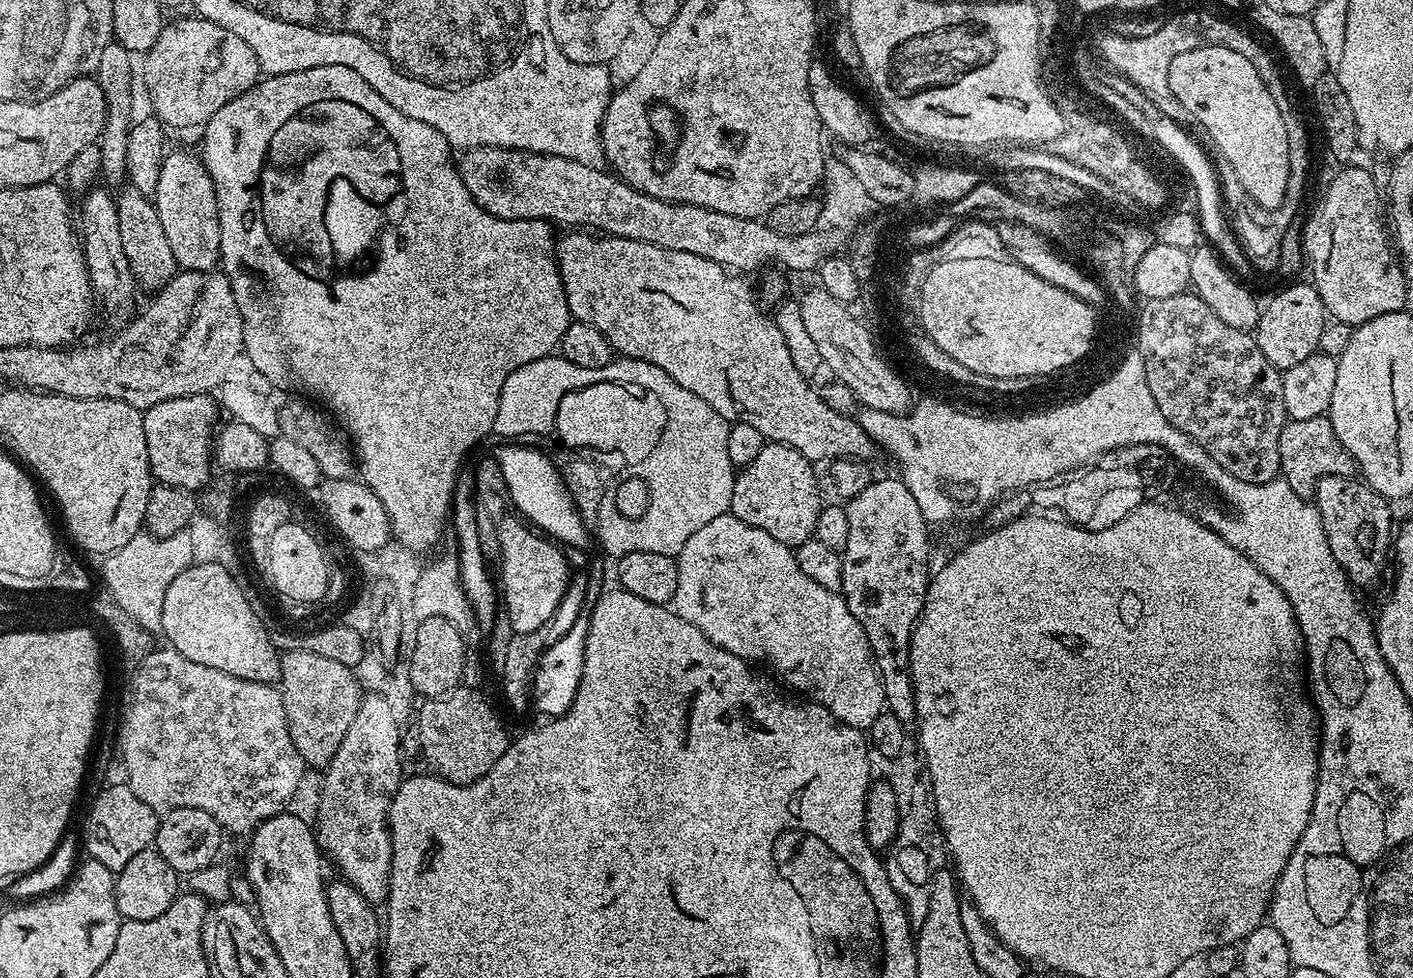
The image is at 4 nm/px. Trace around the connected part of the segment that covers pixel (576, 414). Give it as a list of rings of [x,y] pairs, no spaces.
[[[616,376],[616,380],[598,380],[588,387],[568,392],[558,404],[554,429],[557,441],[565,447],[584,452],[618,452],[626,457],[627,463],[640,463],[650,453],[660,452],[668,432],[676,432],[676,428],[672,428],[672,416],[668,416],[668,404],[664,404],[664,400],[652,392],[652,384],[640,384],[640,380],[628,380],[628,376]]]

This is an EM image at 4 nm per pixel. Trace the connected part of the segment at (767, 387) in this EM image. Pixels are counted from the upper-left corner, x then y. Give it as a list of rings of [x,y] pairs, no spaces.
[[[588,230],[569,232],[572,233],[565,240],[561,239],[558,244],[560,277],[566,294],[569,317],[578,322],[586,322],[586,326],[594,326],[594,330],[602,330],[602,334],[610,342],[613,353],[629,360],[641,360],[650,362],[650,366],[658,366],[658,370],[666,373],[670,378],[674,378],[674,382],[678,382],[678,386],[686,386],[686,390],[690,390],[690,394],[698,394],[698,398],[702,398],[702,402],[714,406],[714,410],[718,410],[718,414],[722,414],[724,420],[754,426],[754,430],[758,430],[758,434],[762,434],[765,441],[790,446],[794,450],[798,450],[798,454],[802,454],[807,460],[813,462],[847,459],[871,461],[874,445],[866,430],[860,425],[859,419],[846,414],[838,414],[838,410],[830,410],[830,406],[826,406],[826,402],[822,402],[819,391],[808,385],[810,384],[809,377],[803,376],[795,369],[794,360],[790,358],[790,350],[787,349],[781,330],[776,325],[775,319],[763,312],[763,310],[765,311],[763,307],[756,308],[757,301],[754,299],[753,289],[751,292],[747,282],[744,281],[747,279],[733,274],[718,262],[710,262],[710,258],[698,258],[698,254],[686,254],[682,250],[666,250],[646,242],[634,242],[630,238],[618,238],[603,234],[595,236]]]

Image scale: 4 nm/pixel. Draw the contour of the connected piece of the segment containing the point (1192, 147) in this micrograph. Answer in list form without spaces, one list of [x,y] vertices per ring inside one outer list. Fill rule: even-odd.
[[[1154,124],[1149,127],[1148,134],[1151,134],[1154,142],[1164,151],[1168,152],[1185,170],[1189,180],[1193,183],[1194,194],[1196,196],[1195,212],[1200,224],[1200,231],[1203,239],[1221,256],[1221,259],[1229,266],[1229,269],[1242,280],[1251,280],[1257,277],[1257,271],[1252,263],[1245,256],[1245,252],[1240,246],[1240,242],[1232,230],[1228,221],[1226,210],[1223,206],[1223,197],[1220,194],[1219,176],[1212,165],[1209,153],[1204,152],[1201,146],[1192,138],[1188,137],[1181,125],[1174,125],[1168,133],[1168,137],[1163,137],[1164,127]]]

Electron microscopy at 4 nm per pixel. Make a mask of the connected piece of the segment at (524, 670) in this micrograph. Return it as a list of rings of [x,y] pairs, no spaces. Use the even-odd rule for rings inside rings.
[[[573,575],[569,579],[568,588],[562,594],[562,602],[558,602],[558,610],[554,610],[550,622],[542,622],[542,626],[538,626],[538,630],[517,632],[510,638],[510,647],[506,649],[506,666],[498,669],[498,676],[500,676],[501,682],[504,683],[504,696],[508,699],[508,704],[514,711],[520,712],[524,707],[529,707],[533,676],[539,669],[540,659],[574,624],[575,618],[578,617],[579,611],[582,610],[586,588],[586,575]]]

